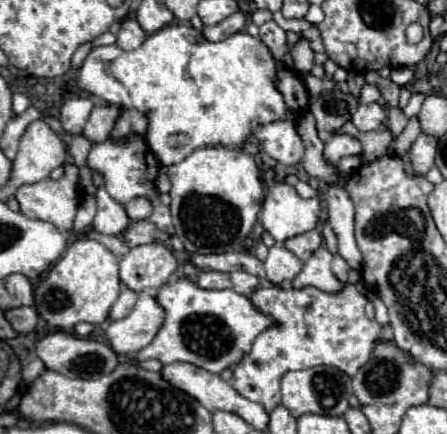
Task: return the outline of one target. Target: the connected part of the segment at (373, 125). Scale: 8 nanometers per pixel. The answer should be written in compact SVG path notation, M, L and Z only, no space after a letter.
M373 102L373 104L359 104L357 112L353 114L353 124L357 126L357 130L361 132L371 132L371 130L379 130L383 120L385 120L385 110Z

